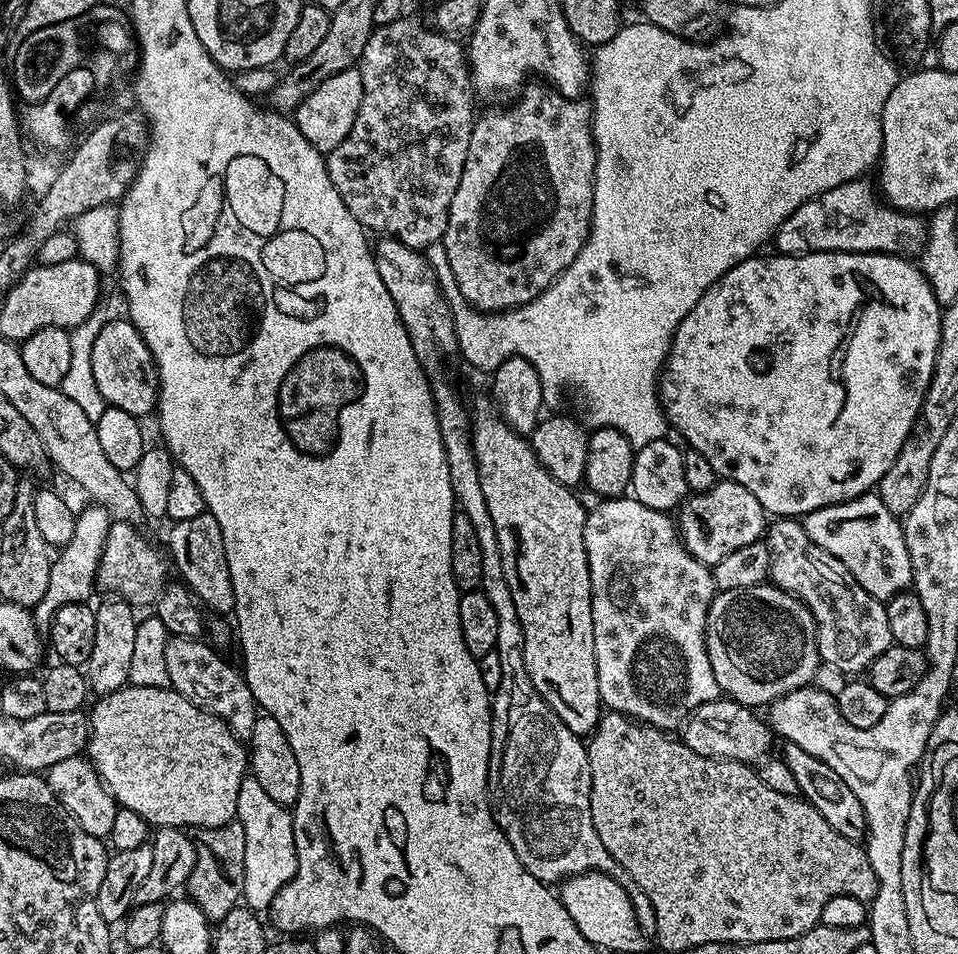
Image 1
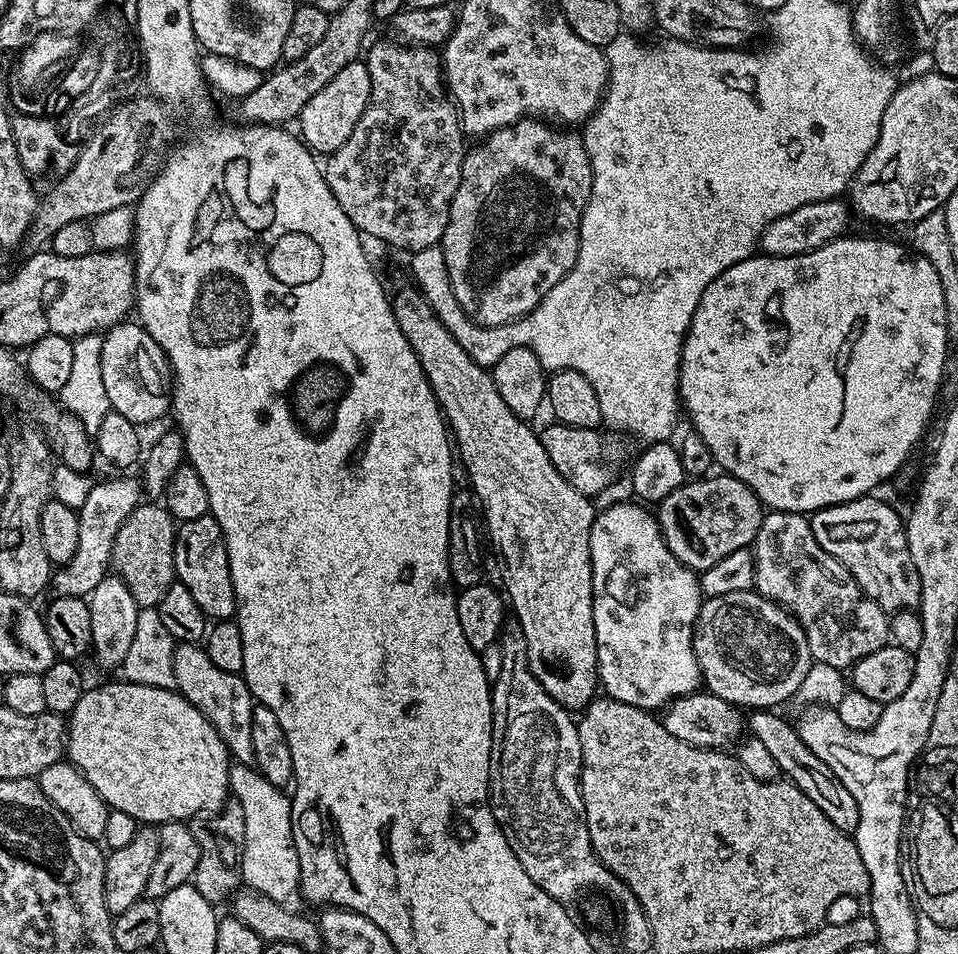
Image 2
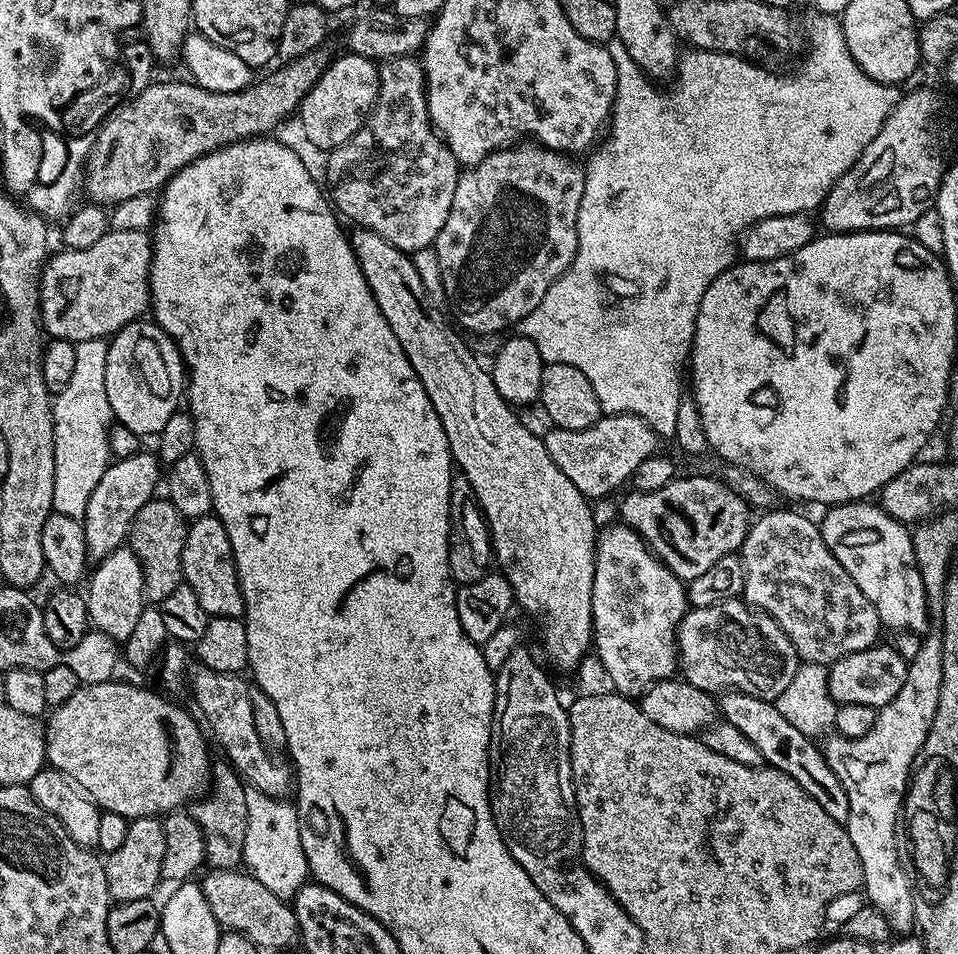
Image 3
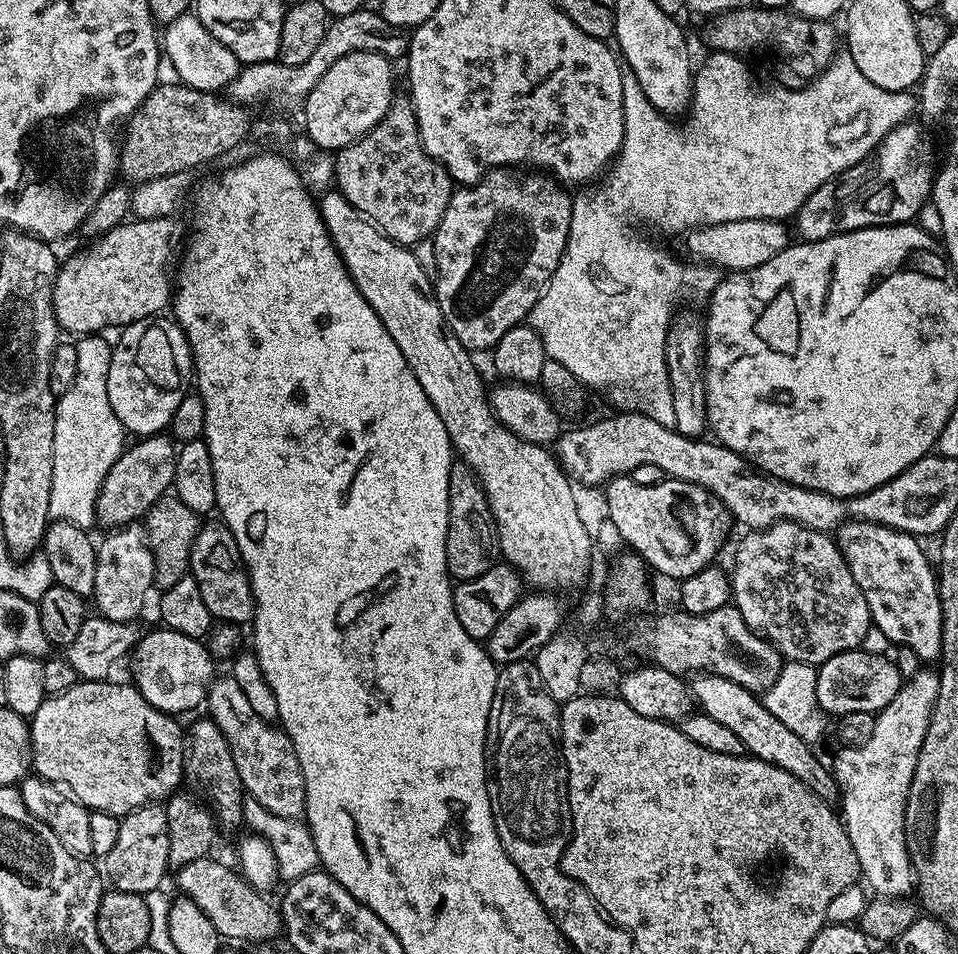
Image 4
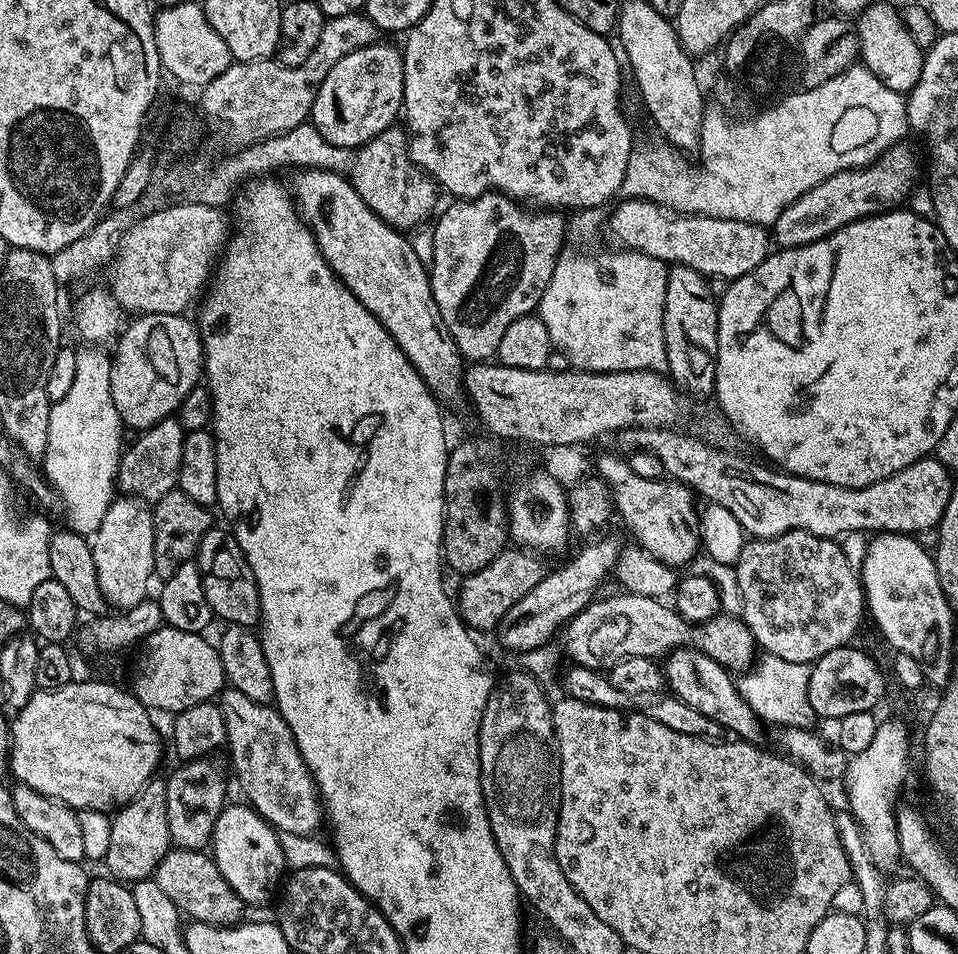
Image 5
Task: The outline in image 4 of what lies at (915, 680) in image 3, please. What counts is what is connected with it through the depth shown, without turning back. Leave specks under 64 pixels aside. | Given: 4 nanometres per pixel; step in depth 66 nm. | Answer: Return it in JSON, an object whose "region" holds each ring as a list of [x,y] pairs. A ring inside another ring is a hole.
{"region":[[[921,667],[920,671],[907,677],[901,683],[898,694],[894,694],[892,701],[882,711],[875,713],[874,734],[870,734],[870,739],[866,743],[841,747],[839,749],[841,752],[836,756],[834,775],[839,799],[841,801],[844,799],[844,812],[842,808],[844,829],[848,831],[850,846],[854,846],[854,854],[858,854],[863,883],[869,889],[872,887],[877,897],[904,898],[909,895],[908,891],[911,888],[913,891],[914,888],[914,869],[912,858],[908,855],[904,811],[908,805],[908,792],[912,789],[918,754],[924,745],[934,702],[938,698],[940,674],[939,671],[932,669],[931,672],[928,668],[931,667]]]}

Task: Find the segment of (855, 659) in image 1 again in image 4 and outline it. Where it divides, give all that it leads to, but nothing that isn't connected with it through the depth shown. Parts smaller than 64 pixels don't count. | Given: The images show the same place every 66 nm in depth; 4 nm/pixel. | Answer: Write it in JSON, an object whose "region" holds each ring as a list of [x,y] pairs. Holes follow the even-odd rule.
{"region":[[[779,520],[777,524],[772,524],[769,528],[757,528],[743,533],[740,545],[736,548],[736,565],[730,568],[730,579],[732,581],[732,604],[742,614],[742,618],[747,624],[755,625],[756,620],[761,620],[764,625],[759,625],[758,631],[765,640],[768,640],[779,651],[785,661],[793,664],[814,664],[822,665],[834,654],[850,652],[861,647],[860,644],[868,636],[868,631],[873,631],[872,615],[866,606],[866,598],[862,598],[862,590],[858,590],[858,582],[854,582],[854,574],[850,574],[850,566],[844,560],[840,552],[840,546],[829,533],[819,532],[813,528],[807,528],[801,524],[795,524],[789,520]]]}

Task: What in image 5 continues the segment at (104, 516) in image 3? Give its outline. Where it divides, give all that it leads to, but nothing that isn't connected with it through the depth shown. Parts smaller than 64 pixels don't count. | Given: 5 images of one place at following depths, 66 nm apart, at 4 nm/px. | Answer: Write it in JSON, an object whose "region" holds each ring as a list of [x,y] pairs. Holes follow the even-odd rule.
{"region":[[[176,418],[159,420],[158,423],[143,429],[137,435],[140,437],[123,449],[118,477],[119,491],[145,502],[155,502],[166,494],[177,491],[178,470],[182,466],[182,442],[185,435],[184,427]]]}

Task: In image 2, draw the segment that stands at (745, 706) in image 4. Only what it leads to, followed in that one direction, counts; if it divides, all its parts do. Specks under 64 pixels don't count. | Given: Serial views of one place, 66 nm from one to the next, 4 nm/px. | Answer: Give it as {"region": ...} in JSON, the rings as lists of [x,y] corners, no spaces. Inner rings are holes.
{"region":[[[776,710],[753,711],[749,715],[752,717],[748,716],[746,720],[746,728],[748,732],[750,730],[751,738],[758,739],[770,750],[770,755],[777,762],[781,773],[794,786],[798,786],[798,790],[802,790],[802,794],[806,794],[806,798],[810,798],[810,802],[814,802],[814,806],[818,806],[818,810],[822,810],[822,814],[826,814],[826,818],[830,818],[830,822],[834,822],[838,830],[855,833],[858,826],[858,802],[854,794],[850,794],[850,790],[846,790],[846,786],[838,782],[830,766],[826,766],[826,762],[822,762],[822,758],[818,758],[818,754],[814,754],[814,750],[810,750],[806,742],[802,742],[795,727],[791,723],[787,724],[778,713]]]}

